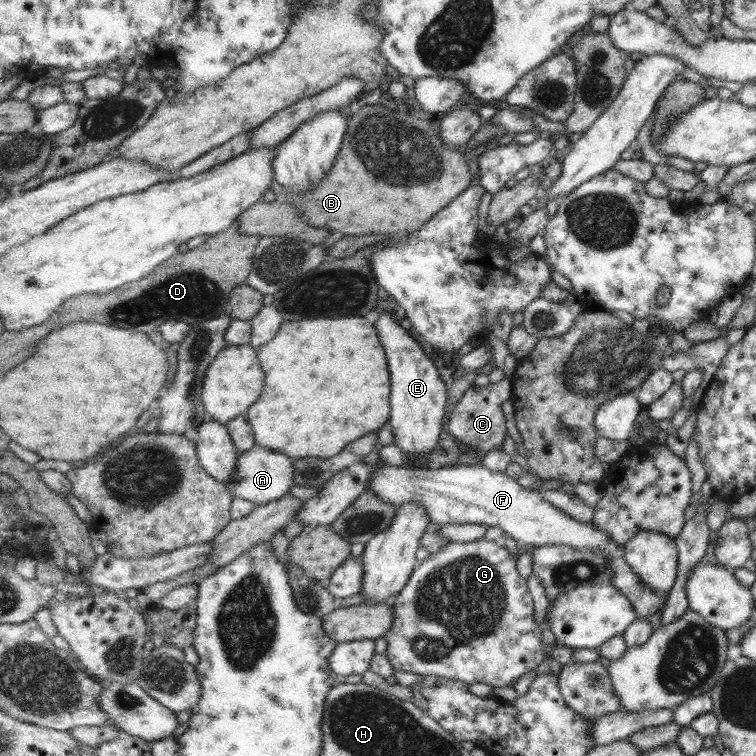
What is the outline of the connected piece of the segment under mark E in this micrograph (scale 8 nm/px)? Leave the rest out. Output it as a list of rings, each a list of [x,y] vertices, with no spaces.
[[[381,314],[379,336],[383,338],[383,346],[387,346],[387,358],[391,366],[392,393],[390,396],[390,424],[395,445],[405,451],[413,459],[421,459],[437,449],[443,432],[443,418],[447,411],[450,396],[447,386],[441,380],[441,374],[435,362],[425,354],[421,344],[391,316]]]

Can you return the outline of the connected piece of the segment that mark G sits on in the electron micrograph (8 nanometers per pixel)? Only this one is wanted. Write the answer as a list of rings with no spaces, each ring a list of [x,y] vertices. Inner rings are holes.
[[[475,540],[475,542],[451,542],[439,554],[427,557],[418,565],[402,592],[396,594],[391,599],[393,599],[392,607],[394,608],[395,620],[390,631],[386,632],[383,637],[388,642],[386,652],[395,670],[403,670],[415,674],[431,674],[441,678],[452,678],[453,680],[465,681],[469,685],[475,684],[475,682],[482,682],[483,684],[497,688],[509,687],[509,684],[513,680],[517,680],[523,674],[535,670],[545,660],[550,660],[556,667],[562,667],[573,662],[572,658],[575,648],[557,642],[552,646],[551,652],[547,653],[551,654],[549,656],[551,659],[544,659],[543,642],[541,642],[543,640],[543,636],[541,635],[542,624],[538,624],[535,618],[534,598],[528,586],[528,579],[523,578],[523,575],[517,570],[517,560],[513,558],[513,554],[507,548],[504,548],[501,541]]]

